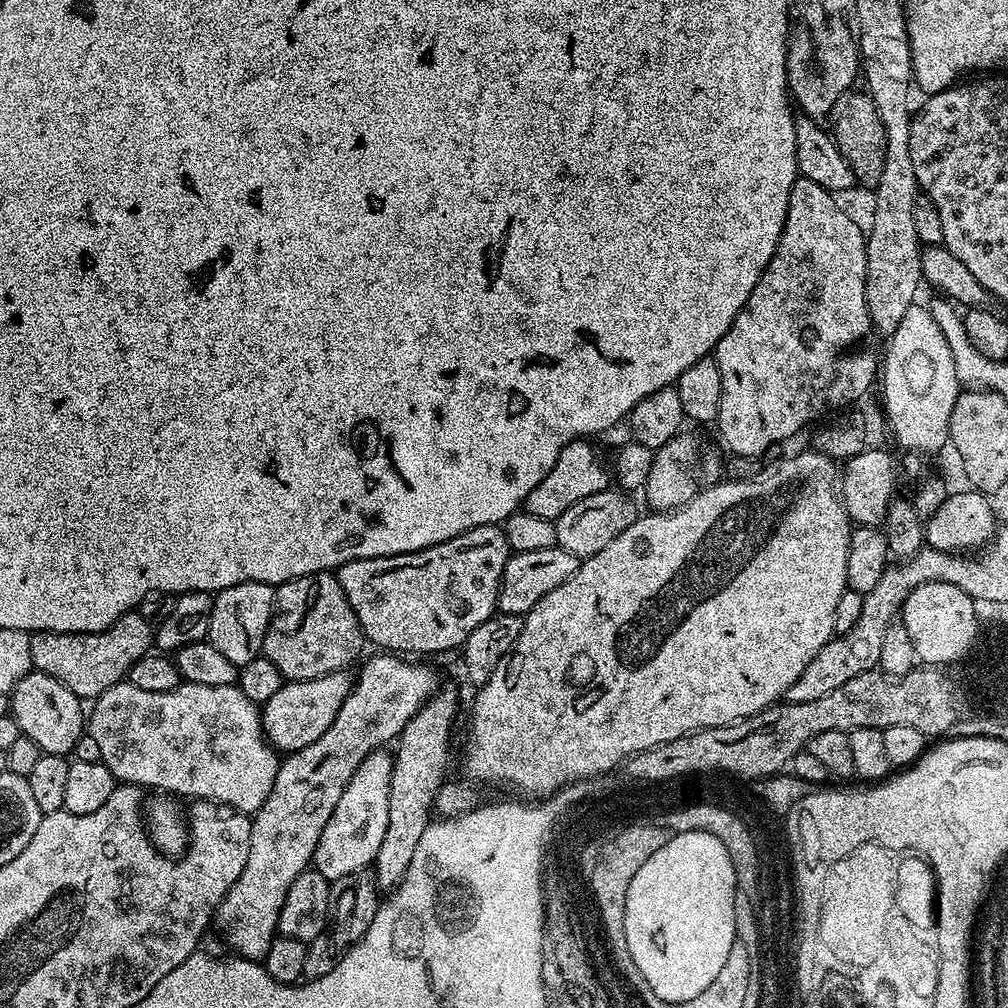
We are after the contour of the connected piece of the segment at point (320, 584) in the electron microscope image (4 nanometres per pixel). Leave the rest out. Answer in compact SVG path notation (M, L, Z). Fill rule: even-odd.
M331 571L312 572L308 576L298 576L285 584L277 584L272 597L272 617L266 630L263 656L284 675L285 681L313 680L331 672L345 671L348 664L357 663L356 655L360 647L365 647L364 631L360 629L358 618L340 585L339 575Z

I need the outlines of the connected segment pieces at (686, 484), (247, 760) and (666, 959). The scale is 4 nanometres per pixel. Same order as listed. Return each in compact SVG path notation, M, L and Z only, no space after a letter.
M681 431L680 435L670 438L666 446L655 449L650 478L642 489L642 495L648 499L649 509L657 512L673 511L690 502L711 484L721 483L725 471L725 457L720 456L721 449L716 449L706 437L688 431Z
M121 682L95 697L92 706L86 716L86 728L98 742L98 751L102 754L100 763L108 767L117 782L134 784L144 790L161 788L161 793L176 798L192 796L193 801L213 800L249 814L260 809L274 786L281 757L264 734L261 709L235 684L198 686L182 682L176 689L155 693Z
M678 832L669 835L666 846L650 854L638 874L630 878L630 890L626 890L624 920L632 924L632 952L648 956L650 980L656 980L656 988L664 988L664 994L678 996L686 992L696 996L696 988L704 980L712 980L712 962L718 962L718 952L728 946L728 924L735 921L734 900L736 875L734 862L726 854L726 846L705 832Z

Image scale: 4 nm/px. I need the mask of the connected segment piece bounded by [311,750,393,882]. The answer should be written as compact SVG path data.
M384 750L371 752L358 770L354 770L354 778L350 778L346 790L342 790L342 798L338 798L338 806L334 806L334 814L330 814L326 830L322 830L320 844L312 855L311 867L330 882L365 871L375 861L378 846L382 846L386 822L390 822L393 761L393 757L386 753Z

